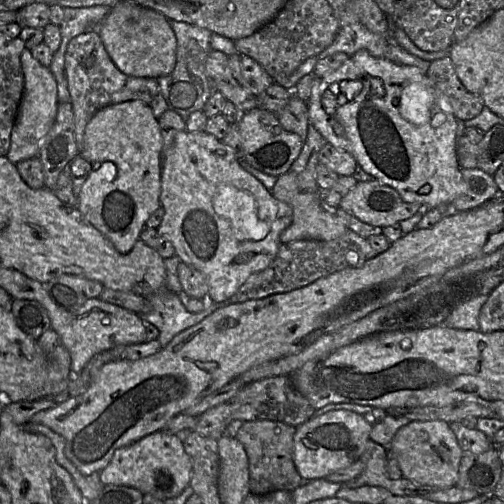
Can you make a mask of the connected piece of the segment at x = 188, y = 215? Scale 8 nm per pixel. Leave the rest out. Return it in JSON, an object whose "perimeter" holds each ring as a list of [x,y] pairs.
{"perimeter":[[[187,130],[177,133],[162,160],[160,203],[164,216],[158,234],[169,240],[181,261],[204,274],[208,283],[207,301],[225,303],[250,275],[266,269],[274,260],[281,233],[293,219],[292,208],[276,199],[257,178],[239,163],[234,150],[208,132]]]}

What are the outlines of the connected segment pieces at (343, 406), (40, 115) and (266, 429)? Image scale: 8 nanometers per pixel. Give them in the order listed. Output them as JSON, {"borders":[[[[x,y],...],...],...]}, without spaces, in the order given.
{"borders":[[[[350,403],[328,404],[325,407],[316,410],[312,417],[320,416],[329,411],[339,409],[365,415],[365,417],[370,418],[372,422],[375,421],[373,422],[370,432],[370,439],[385,447],[388,447],[399,428],[411,422],[406,417],[388,415],[384,412],[386,410],[378,410],[371,406]]],[[[25,48],[21,55],[24,73],[24,91],[20,102],[16,123],[11,133],[11,145],[6,155],[9,161],[20,161],[38,157],[41,140],[46,136],[55,122],[58,109],[57,83],[49,67],[43,66],[32,56],[32,51]]],[[[271,420],[244,421],[235,438],[242,443],[249,460],[249,488],[257,495],[268,494],[274,491],[293,491],[300,485],[301,476],[293,461],[293,439],[297,427],[283,422]]]]}

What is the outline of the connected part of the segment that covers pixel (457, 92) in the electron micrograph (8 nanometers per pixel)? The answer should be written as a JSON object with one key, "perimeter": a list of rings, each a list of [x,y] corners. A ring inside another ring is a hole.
{"perimeter":[[[449,56],[432,61],[426,75],[449,99],[454,116],[460,121],[472,120],[484,109],[482,98],[468,92],[459,80]]]}

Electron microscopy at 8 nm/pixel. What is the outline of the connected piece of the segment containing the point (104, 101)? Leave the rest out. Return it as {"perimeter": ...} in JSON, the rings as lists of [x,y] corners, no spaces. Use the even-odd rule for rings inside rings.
{"perimeter":[[[88,31],[70,40],[65,53],[65,72],[73,106],[74,133],[79,155],[85,128],[96,112],[106,106],[131,100],[140,100],[150,105],[160,93],[158,79],[123,73],[110,58],[97,31]]]}

